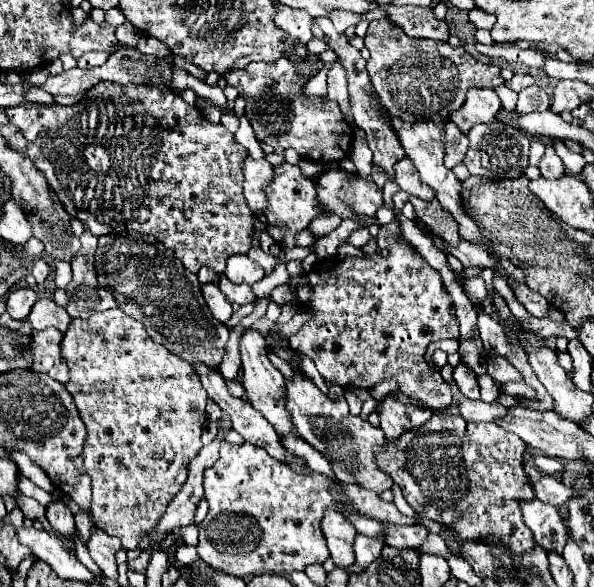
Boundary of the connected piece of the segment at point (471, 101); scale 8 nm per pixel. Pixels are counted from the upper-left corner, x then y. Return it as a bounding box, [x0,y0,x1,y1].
[450,88,500,134]

